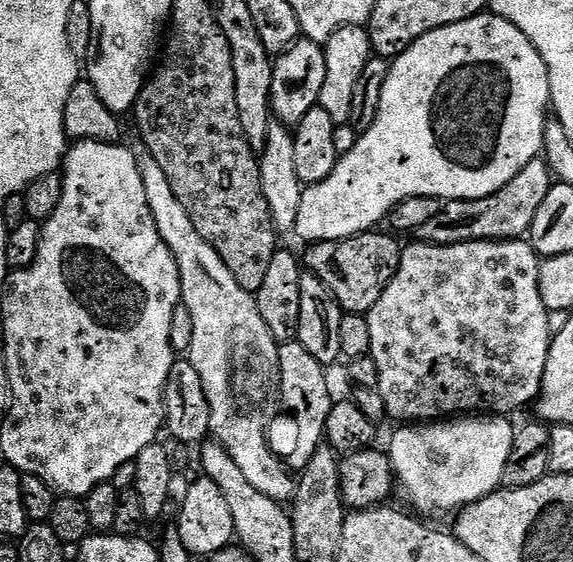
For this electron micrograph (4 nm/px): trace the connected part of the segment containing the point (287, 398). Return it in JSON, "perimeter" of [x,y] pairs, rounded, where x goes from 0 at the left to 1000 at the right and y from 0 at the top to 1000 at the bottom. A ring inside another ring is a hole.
{"perimeter":[[[506,609],[487,617],[487,651],[490,653],[490,701],[487,719],[504,731],[504,769],[518,788],[518,797],[494,804],[494,819],[506,835],[524,836],[567,783],[571,737],[579,730],[585,712],[574,706],[574,676],[567,671],[569,657],[522,610]]]}

